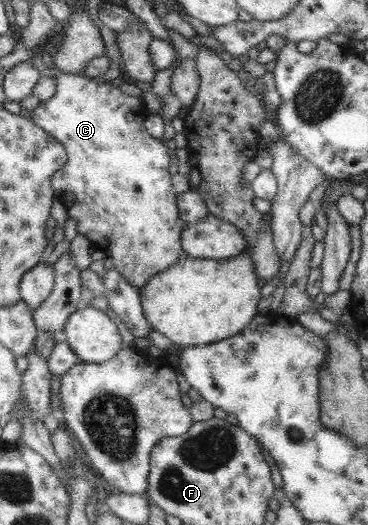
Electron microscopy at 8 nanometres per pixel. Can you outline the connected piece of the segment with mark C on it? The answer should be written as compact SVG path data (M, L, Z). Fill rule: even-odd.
M62 73L57 80L57 94L49 101L43 101L37 110L28 113L35 124L49 132L54 138L57 138L68 149L70 156L69 162L56 172L53 177L52 185L56 188L57 198L61 199L65 208L68 210L68 218L76 218L79 223L80 233L83 234L91 244L103 251L110 251L110 259L115 263L118 271L138 289L142 289L149 281L160 272L171 268L174 264L180 262L181 258L186 256L184 247L184 228L187 226L179 205L179 193L173 186L173 175L171 175L171 164L176 162L173 151L164 140L157 139L146 128L147 119L150 117L149 108L142 97L129 96L121 88L115 88L108 82L91 79L86 75L77 76L77 74Z

